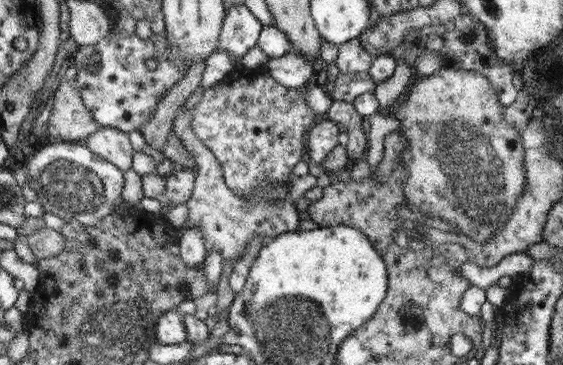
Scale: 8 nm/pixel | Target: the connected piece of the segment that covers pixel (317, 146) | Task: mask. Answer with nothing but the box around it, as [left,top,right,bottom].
[308,119,342,165]

